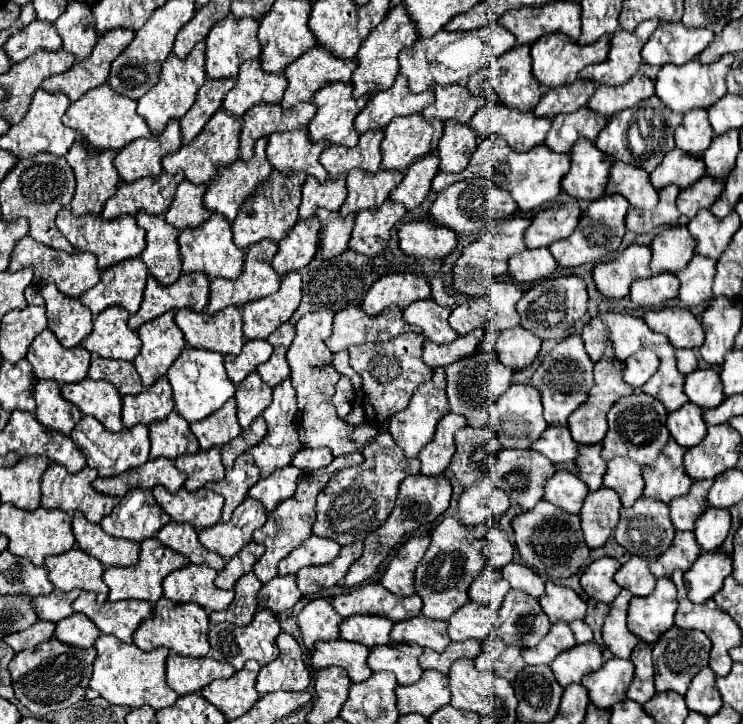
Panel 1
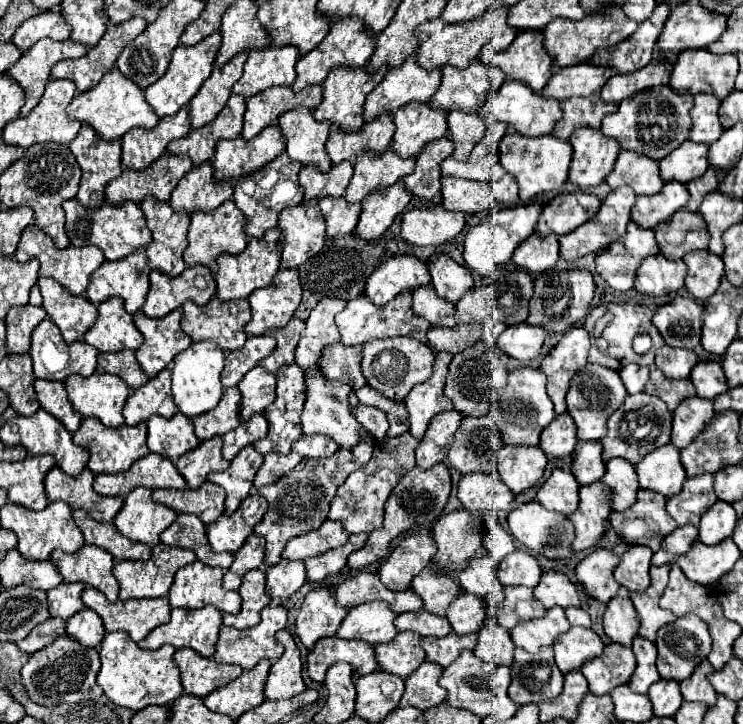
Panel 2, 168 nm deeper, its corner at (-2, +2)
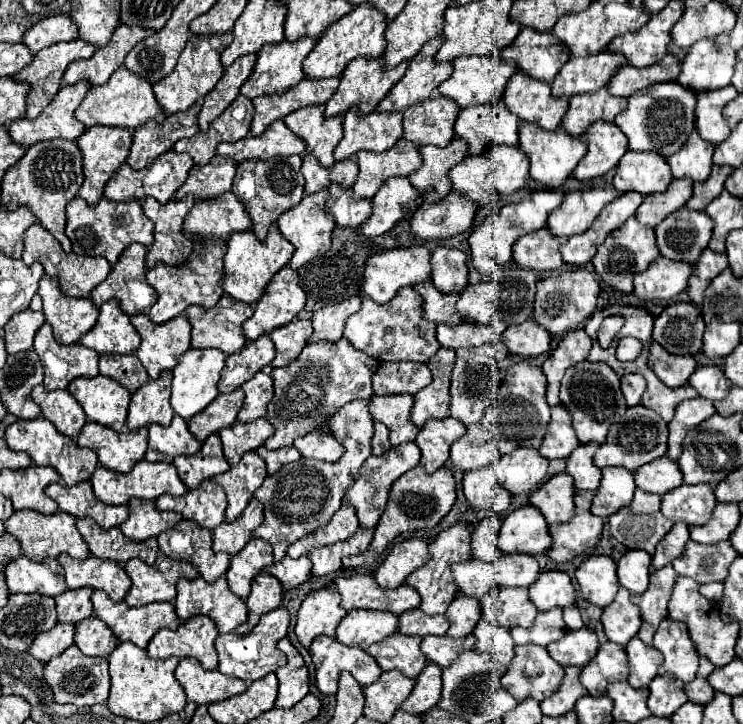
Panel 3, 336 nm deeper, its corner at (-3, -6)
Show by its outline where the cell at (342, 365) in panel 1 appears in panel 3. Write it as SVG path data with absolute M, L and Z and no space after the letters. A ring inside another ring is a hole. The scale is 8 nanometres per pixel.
M340 339L336 343L306 345L296 361L292 361L288 367L272 371L276 397L268 405L266 419L276 431L264 443L264 447L270 451L290 447L296 437L314 431L318 423L322 425L344 403L354 399L370 399L374 395L372 375L376 369L378 359L354 349L346 339Z

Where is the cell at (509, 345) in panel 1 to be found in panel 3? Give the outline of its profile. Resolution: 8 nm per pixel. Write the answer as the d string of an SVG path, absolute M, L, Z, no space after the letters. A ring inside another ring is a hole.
M532 319L520 325L510 325L504 331L502 341L510 353L520 357L538 357L550 349L550 333Z

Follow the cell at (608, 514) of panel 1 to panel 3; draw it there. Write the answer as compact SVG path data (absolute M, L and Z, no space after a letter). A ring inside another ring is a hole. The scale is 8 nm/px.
M578 491L574 497L576 515L558 525L550 525L550 535L554 537L548 557L556 563L568 563L576 557L586 557L598 545L602 537L604 519L590 513L594 491Z

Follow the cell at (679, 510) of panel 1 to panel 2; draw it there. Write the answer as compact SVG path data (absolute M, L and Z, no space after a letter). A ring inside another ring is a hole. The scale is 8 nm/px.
M713 475L689 477L683 483L681 493L667 499L667 513L677 521L677 525L697 525L701 515L717 501L713 495Z

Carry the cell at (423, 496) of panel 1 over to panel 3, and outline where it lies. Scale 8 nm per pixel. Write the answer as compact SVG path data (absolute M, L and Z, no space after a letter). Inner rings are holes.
M422 465L414 467L412 471L404 473L400 479L394 481L392 489L390 489L390 497L388 497L388 505L386 511L380 517L380 523L374 529L374 539L370 543L370 547L354 557L346 557L342 559L342 565L346 569L356 569L356 567L364 567L364 565L374 565L380 557L382 551L402 533L406 531L418 531L418 529L432 529L440 523L440 519L452 509L456 501L456 481L452 477L452 471L448 467L442 467L434 473L426 473Z

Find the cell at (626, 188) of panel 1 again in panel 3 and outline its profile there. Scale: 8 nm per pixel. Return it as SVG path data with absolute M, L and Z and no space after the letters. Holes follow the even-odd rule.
M628 151L616 167L612 185L620 193L636 191L640 195L650 195L650 193L666 191L670 181L672 175L666 159L662 159L660 155Z

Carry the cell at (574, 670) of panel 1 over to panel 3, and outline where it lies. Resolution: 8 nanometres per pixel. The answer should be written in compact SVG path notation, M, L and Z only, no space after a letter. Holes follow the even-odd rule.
M582 627L578 631L568 631L566 637L562 637L556 643L550 643L546 649L550 657L554 657L556 663L564 667L566 665L584 667L586 663L590 663L590 659L594 659L598 651L598 637L588 627Z

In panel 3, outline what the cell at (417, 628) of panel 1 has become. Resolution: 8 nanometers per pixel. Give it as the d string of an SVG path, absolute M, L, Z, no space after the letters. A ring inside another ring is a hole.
M414 609L414 611L406 611L398 617L398 631L402 635L418 635L418 637L446 635L448 633L448 619L446 619L446 615L428 617L420 609Z

